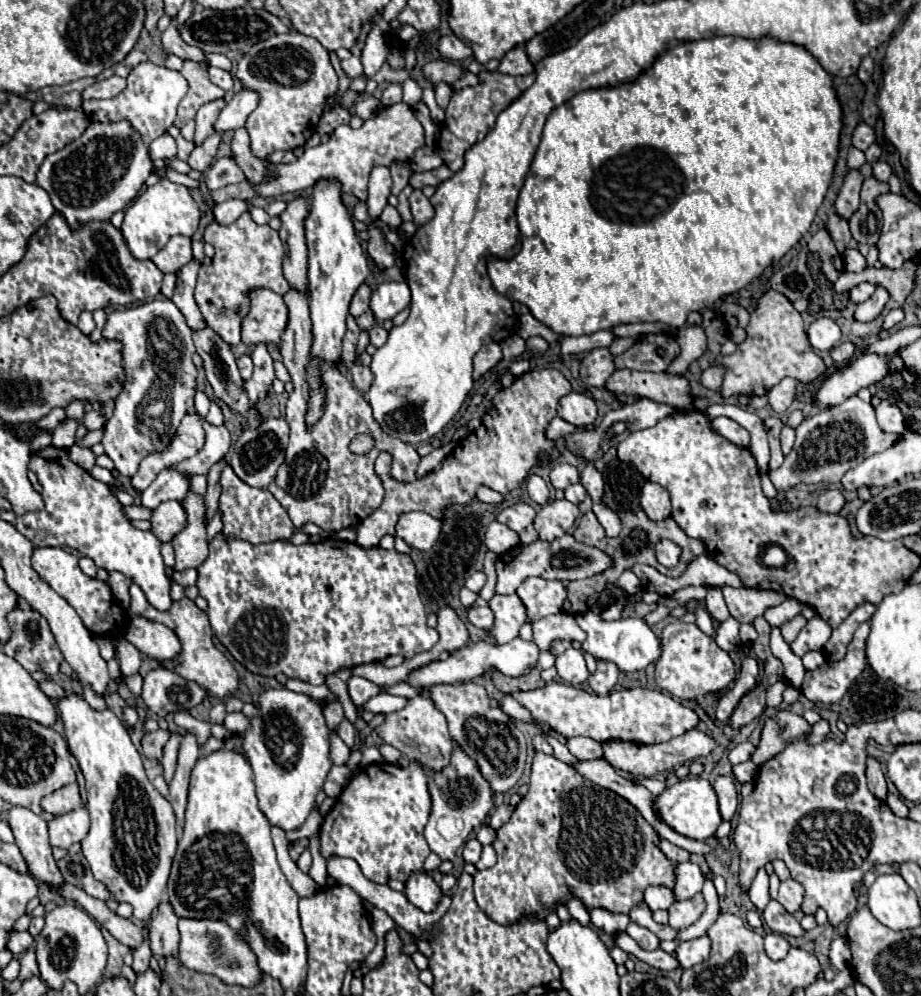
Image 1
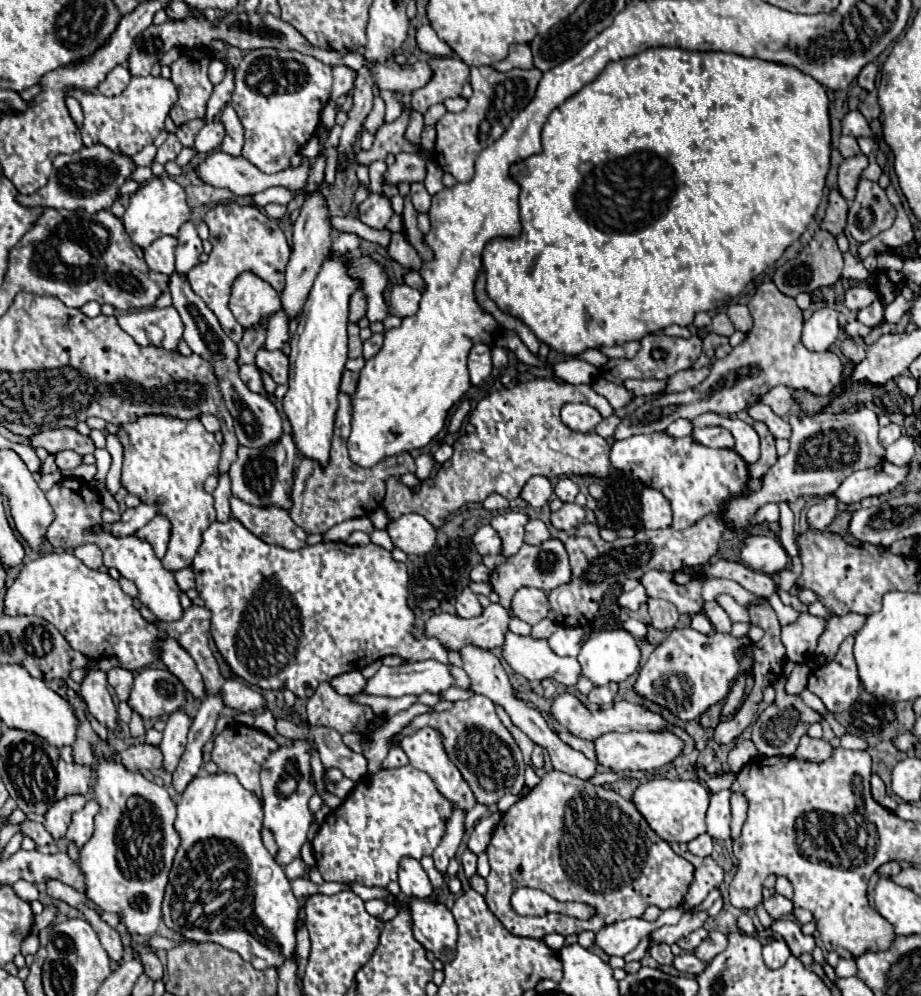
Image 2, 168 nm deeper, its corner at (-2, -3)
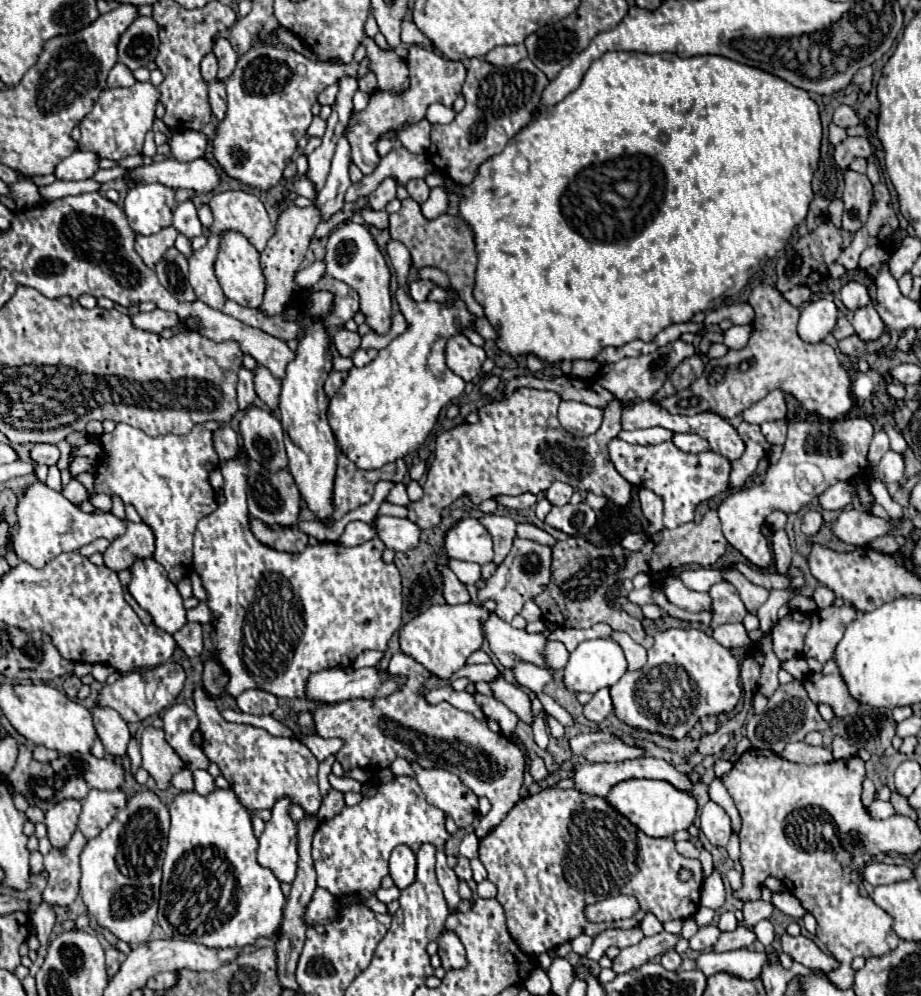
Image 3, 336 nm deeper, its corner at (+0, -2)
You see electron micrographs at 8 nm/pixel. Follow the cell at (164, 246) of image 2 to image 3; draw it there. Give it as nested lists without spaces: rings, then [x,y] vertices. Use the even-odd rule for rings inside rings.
[[[169,226],[151,236],[137,236],[135,250],[149,268],[155,268],[155,264],[165,256],[165,252],[175,246],[175,238],[177,238],[177,230]]]

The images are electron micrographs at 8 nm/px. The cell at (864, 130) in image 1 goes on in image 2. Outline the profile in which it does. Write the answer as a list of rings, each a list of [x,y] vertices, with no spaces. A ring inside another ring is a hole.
[[[849,111],[841,119],[841,131],[845,135],[853,135],[853,137],[869,137],[871,135],[869,123],[865,121],[865,117],[859,111]]]

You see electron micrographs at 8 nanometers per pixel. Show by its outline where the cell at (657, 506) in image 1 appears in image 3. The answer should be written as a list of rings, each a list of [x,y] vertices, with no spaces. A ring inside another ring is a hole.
[[[647,488],[639,490],[639,500],[641,500],[641,510],[643,510],[645,518],[649,520],[647,532],[657,534],[663,528],[663,500]]]

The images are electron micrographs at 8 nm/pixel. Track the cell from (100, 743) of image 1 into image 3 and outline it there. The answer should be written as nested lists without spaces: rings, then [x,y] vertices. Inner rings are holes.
[[[143,788],[143,792],[135,792],[127,796],[127,804],[117,810],[115,818],[109,822],[105,830],[93,840],[87,842],[87,846],[81,852],[81,898],[93,918],[107,930],[111,930],[119,940],[139,946],[149,940],[155,918],[157,918],[157,902],[159,902],[159,886],[161,886],[161,866],[165,858],[165,846],[167,846],[167,834],[169,834],[169,810],[161,802],[161,798],[149,790]]]

